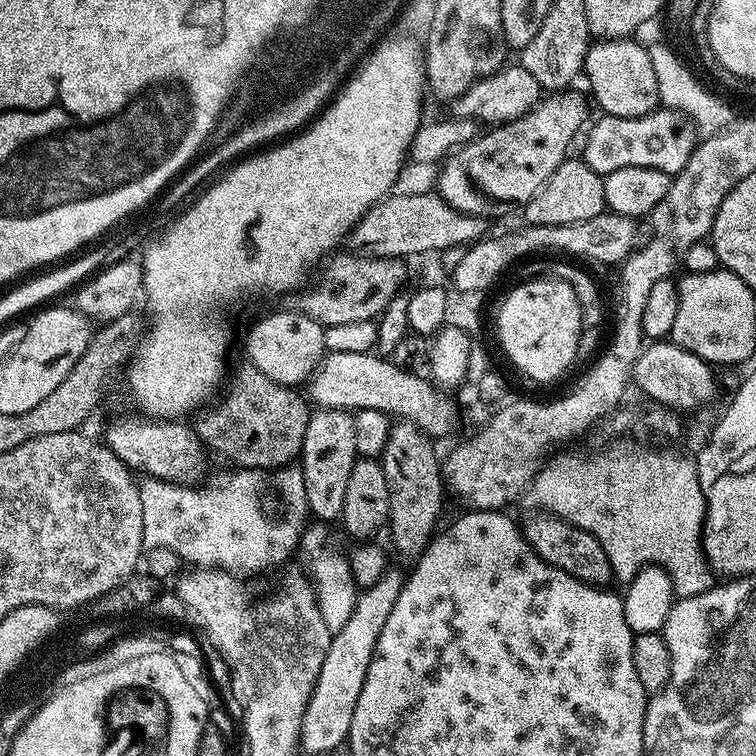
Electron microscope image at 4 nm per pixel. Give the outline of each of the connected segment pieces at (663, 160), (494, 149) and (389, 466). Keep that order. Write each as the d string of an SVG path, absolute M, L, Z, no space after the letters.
M663 106L642 118L599 117L600 121L587 129L582 159L590 170L606 177L622 166L646 166L650 170L662 170L668 176L676 176L686 166L690 154L698 143L698 132L693 123L682 113Z
M560 90L555 94L548 94L541 99L536 107L524 116L511 120L509 124L499 124L491 127L484 135L479 135L471 143L463 145L455 153L451 153L439 169L437 191L441 197L454 209L472 216L490 218L504 213L511 204L523 206L527 204L534 194L558 170L560 163L569 155L568 147L576 135L581 135L585 127L584 119L588 116L588 104L585 93L572 92L573 90Z
M397 419L390 430L390 438L386 438L386 450L382 457L386 487L390 490L390 510L387 527L392 528L392 544L404 556L419 557L437 531L436 522L440 518L440 510L446 497L446 481L442 475L441 457L436 457L433 437L427 436L416 424L409 420Z

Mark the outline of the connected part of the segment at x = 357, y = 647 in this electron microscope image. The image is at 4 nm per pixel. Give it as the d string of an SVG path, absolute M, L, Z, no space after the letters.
M394 566L389 567L374 586L363 589L356 599L353 614L346 624L338 630L330 642L330 650L326 650L326 658L322 662L322 670L318 674L318 682L312 691L310 702L306 706L306 714L300 727L299 747L308 752L332 752L343 745L348 738L350 722L354 718L354 706L358 706L358 694L362 694L362 682L366 682L366 670L370 670L370 662L374 658L374 650L378 646L378 634L386 627L386 618L390 618L390 610L394 610L394 602L402 590L406 576Z

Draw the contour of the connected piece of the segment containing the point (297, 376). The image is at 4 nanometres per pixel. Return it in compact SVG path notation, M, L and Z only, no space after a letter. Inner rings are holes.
M272 312L264 316L248 332L247 359L254 366L262 370L274 382L300 386L311 380L312 376L323 362L326 355L324 348L324 335L326 329L314 318L305 312ZM301 383L301 384L300 384Z

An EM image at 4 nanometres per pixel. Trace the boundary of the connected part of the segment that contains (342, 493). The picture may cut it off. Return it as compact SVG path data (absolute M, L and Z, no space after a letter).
M316 408L309 415L305 427L298 465L305 476L309 513L317 521L340 520L342 502L346 502L346 485L350 482L350 470L354 470L357 459L353 413L342 408Z

